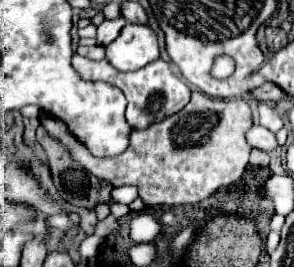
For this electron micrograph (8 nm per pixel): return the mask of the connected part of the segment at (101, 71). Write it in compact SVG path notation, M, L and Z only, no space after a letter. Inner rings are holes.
M78 53L72 55L72 67L76 69L76 73L86 79L86 81L108 81L116 87L120 87L128 99L128 107L126 107L126 119L132 125L132 129L146 129L152 123L158 123L174 113L178 113L184 105L188 105L190 101L190 87L172 73L172 69L168 67L166 61L158 59L154 63L148 63L146 67L142 67L140 71L118 71L112 65L108 65L108 61L90 61L86 57L80 57Z

